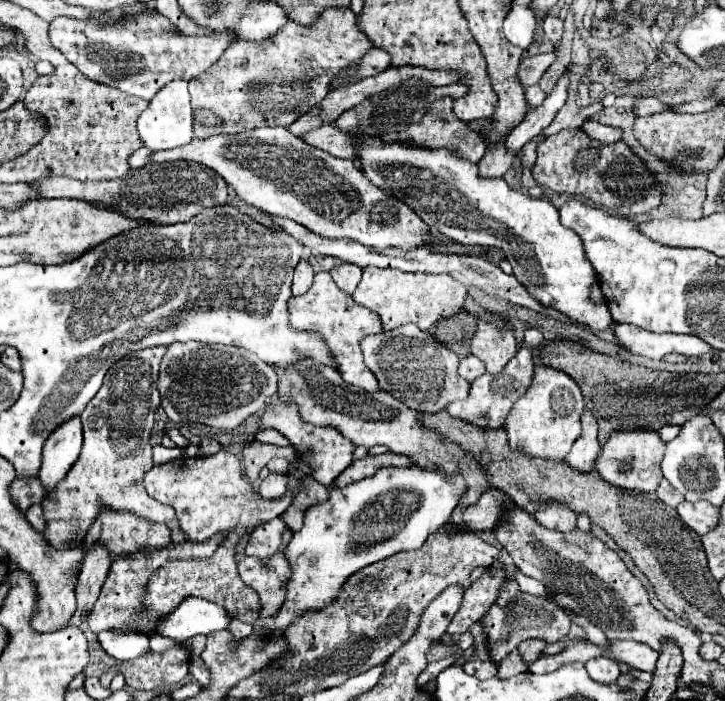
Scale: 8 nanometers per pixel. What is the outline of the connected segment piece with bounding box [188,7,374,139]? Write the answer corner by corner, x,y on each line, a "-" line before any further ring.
328,7
312,27
288,21
266,43
236,41
210,69
188,83
192,109
206,109
222,119
218,127
198,127
196,123
194,133
198,139
206,139
218,133
236,135
264,125
288,127
302,113
318,107
318,101
332,91
338,73
360,61
372,47
374,43
356,27
356,15
342,7

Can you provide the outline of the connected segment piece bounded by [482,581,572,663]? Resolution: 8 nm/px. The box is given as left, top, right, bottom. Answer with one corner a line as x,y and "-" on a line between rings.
506,581
500,589
498,601
492,605
492,609
486,613
482,623
488,629
488,641
490,641
490,657
494,663
500,663
512,649
516,649
524,639
540,637
548,643
562,641
568,635
570,629
570,617
560,607
554,607
554,603
522,593
516,585
516,581

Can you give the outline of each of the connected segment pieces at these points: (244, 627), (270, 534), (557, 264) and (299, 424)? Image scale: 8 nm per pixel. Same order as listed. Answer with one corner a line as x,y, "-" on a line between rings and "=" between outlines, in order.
232,619
232,623
230,623
230,627
228,627
230,631
232,631
232,641
238,645
244,637
248,637
250,633
252,633
252,625
248,625
248,623
242,623
240,619
=
278,517
272,519
272,521
268,521
268,523
262,523
260,527
256,527
248,535
246,555
254,555
254,557
260,557
260,559
268,559
280,547
280,533
284,529
286,529
286,525
=
354,135
354,143
360,155
362,173
378,187
402,199
414,213
422,217
424,223
430,223
432,231
446,235
462,245
482,245
482,247
498,247
504,249
508,261
514,267
516,279
526,287
526,291
538,299
544,307
550,307
562,315
566,315
572,323
586,325
592,331
604,331
614,321
606,303
594,303
590,299
590,287
598,281
596,271
586,257
582,247
582,239
566,229
560,223
558,209
546,199
534,199
520,191
512,191
504,179
480,179
478,167
466,159
456,157
448,149
420,149
404,143
382,143
378,137
362,137
=
274,393
274,397
270,399
270,409
264,411
264,415
258,419
258,425
262,429
276,429
278,433
282,433
290,441
296,455
308,451
310,455
308,455
306,463
312,469
312,477
326,487
352,463
352,453
356,449
356,445
352,441
348,441
342,433
338,433
336,427
330,427
330,425
318,427
318,425
302,421
302,417
298,413
298,405
282,401
278,393

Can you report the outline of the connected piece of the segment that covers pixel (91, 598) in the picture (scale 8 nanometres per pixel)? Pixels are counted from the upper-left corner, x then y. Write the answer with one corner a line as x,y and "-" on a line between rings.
92,547
84,561
82,561
82,569
80,569
80,577
78,577
78,585
76,585
76,611
70,619
70,625
82,625
86,621
86,617
90,615
98,595
100,595
100,587
106,581
106,575
110,571
110,555
106,553
104,547

